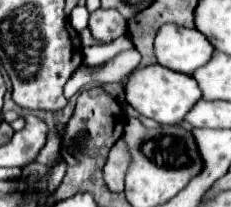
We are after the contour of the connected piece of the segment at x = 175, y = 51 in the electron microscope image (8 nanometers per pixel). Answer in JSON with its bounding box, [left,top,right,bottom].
[154,24,214,74]

